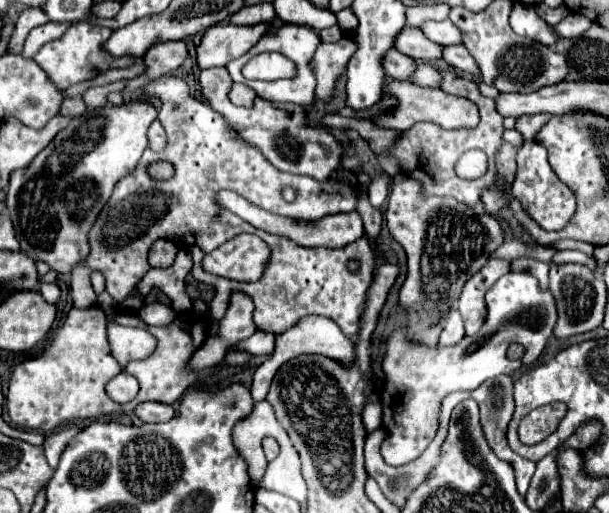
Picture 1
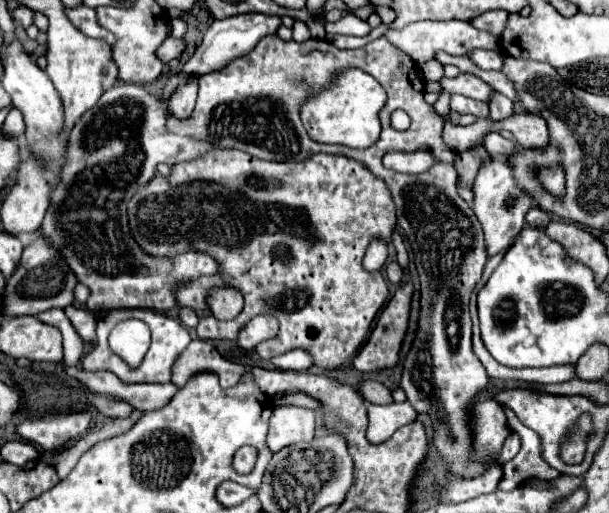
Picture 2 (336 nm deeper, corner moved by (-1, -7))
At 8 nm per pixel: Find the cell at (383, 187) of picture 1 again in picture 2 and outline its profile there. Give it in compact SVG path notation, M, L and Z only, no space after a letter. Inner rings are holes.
M374 240L374 242L368 246L368 250L366 250L366 256L364 256L362 266L364 266L368 272L382 270L386 258L388 258L388 248L386 248L386 244L380 242L380 240Z

